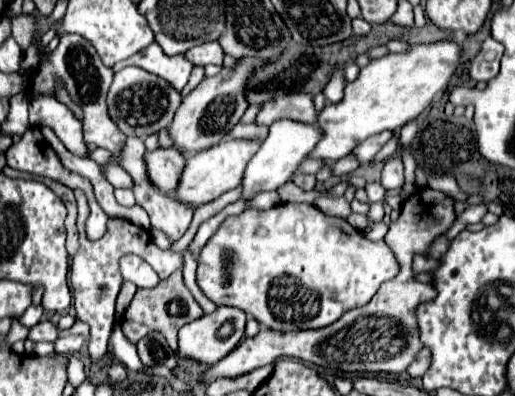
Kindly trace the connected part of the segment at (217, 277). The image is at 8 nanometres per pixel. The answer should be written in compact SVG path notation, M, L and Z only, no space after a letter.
M279 202L277 206L273 206L271 210L255 210L255 208L245 208L239 214L227 216L221 226L217 228L217 232L207 240L207 244L201 250L201 258L199 258L199 266L197 266L197 284L203 290L203 294L213 300L217 306L235 306L239 310L243 310L245 314L251 314L261 326L271 328L271 330L279 330L279 332L291 332L291 330L315 330L315 328L323 328L327 324L333 324L335 320L339 320L339 316L343 316L347 310L357 308L357 306L365 306L375 292L379 290L379 286L385 280L391 280L393 276L397 276L395 272L399 272L399 264L391 252L391 248L379 240L379 242L371 242L367 240L357 228L353 228L347 220L337 218L337 216L325 216L319 208L315 208L313 204L287 204L287 202Z

